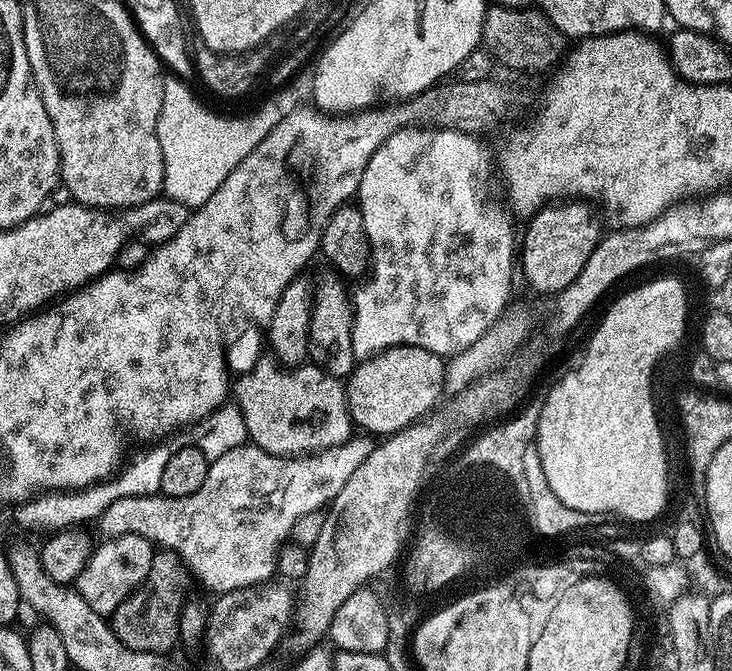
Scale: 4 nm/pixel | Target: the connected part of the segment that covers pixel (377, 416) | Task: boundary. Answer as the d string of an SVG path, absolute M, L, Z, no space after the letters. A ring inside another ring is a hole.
M409 344L388 348L385 352L377 354L377 356L359 361L351 369L350 375L347 377L349 380L346 380L344 389L344 403L348 405L348 413L353 425L357 429L366 428L368 431L373 432L373 434L370 433L373 437L383 438L392 435L393 432L402 430L406 426L415 424L417 420L423 420L437 407L436 402L439 400L440 394L445 393L445 367L445 357Z

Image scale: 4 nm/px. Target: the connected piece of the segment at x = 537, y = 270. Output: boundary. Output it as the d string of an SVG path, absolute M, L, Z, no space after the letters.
M552 202L527 221L528 229L524 236L522 232L522 247L518 252L518 268L524 271L525 282L534 291L561 292L582 274L586 258L594 254L596 243L602 238L597 213L588 208L591 207L584 202Z

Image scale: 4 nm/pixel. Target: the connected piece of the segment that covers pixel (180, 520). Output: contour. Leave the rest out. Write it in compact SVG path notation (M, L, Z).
M353 438L347 440L345 444L339 444L333 448L327 448L321 452L314 452L306 456L275 456L266 450L262 450L257 444L246 442L234 450L226 450L226 454L222 454L217 460L211 461L208 465L206 482L202 482L202 486L198 486L198 490L194 490L194 494L190 494L186 498L170 498L163 494L157 494L154 496L118 498L118 502L110 502L110 506L106 506L106 510L100 515L98 527L100 527L101 533L99 535L104 538L111 538L113 536L121 536L122 534L138 534L150 541L153 546L159 546L161 549L176 553L180 557L184 567L194 577L195 583L197 580L202 587L209 588L212 594L233 592L239 588L255 588L273 579L276 572L275 559L277 553L282 548L282 542L287 541L291 537L294 522L298 518L302 518L302 514L310 514L311 512L319 512L327 509L338 494L338 490L342 490L342 486L346 486L346 482L350 482L350 474L354 474L354 470L358 470L358 466L362 466L364 459L373 450L373 441L371 439L368 440Z

